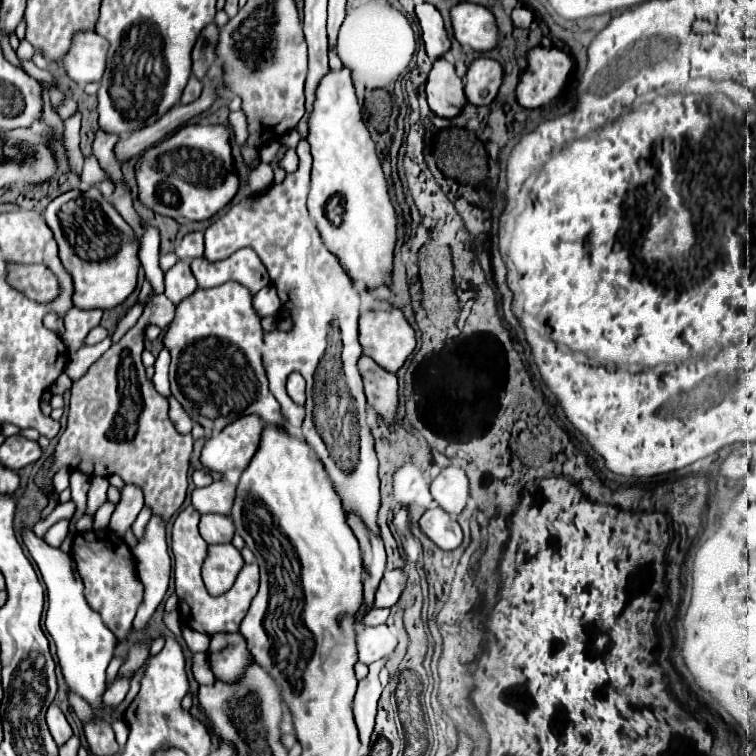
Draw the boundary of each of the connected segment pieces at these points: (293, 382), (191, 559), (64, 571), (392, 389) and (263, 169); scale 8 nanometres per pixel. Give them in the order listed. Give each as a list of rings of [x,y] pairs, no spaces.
[[[293,372],[287,378],[287,394],[295,404],[299,404],[299,406],[305,404],[305,380],[297,372]]]
[[[189,506],[179,512],[173,524],[173,576],[175,576],[175,592],[179,596],[179,614],[181,622],[197,632],[239,632],[239,624],[245,618],[251,600],[257,594],[259,586],[259,568],[257,564],[245,564],[239,572],[239,578],[235,584],[221,596],[211,596],[201,580],[201,564],[207,554],[207,542],[203,538],[179,538],[179,526],[183,526],[183,518],[189,514]]]
[[[31,528],[21,530],[23,542],[39,566],[39,572],[43,576],[43,582],[47,586],[47,616],[45,616],[45,630],[55,642],[57,648],[57,664],[61,668],[61,674],[65,678],[67,690],[81,696],[92,709],[103,708],[103,714],[112,715],[114,708],[101,707],[103,692],[106,691],[106,670],[109,660],[113,658],[113,650],[117,646],[117,638],[113,632],[105,626],[101,616],[95,616],[95,612],[87,606],[83,600],[83,584],[79,582],[79,574],[75,574],[75,562],[69,554],[65,554],[59,548],[49,546],[43,542]]]
[[[361,356],[359,358],[359,374],[365,384],[365,396],[367,404],[375,406],[377,412],[389,422],[395,422],[395,410],[397,410],[397,376],[383,370],[379,364],[375,364],[371,358]]]
[[[259,164],[257,166],[257,170],[253,170],[251,174],[249,174],[249,188],[251,188],[251,192],[255,194],[255,192],[259,192],[259,190],[263,190],[263,188],[267,188],[271,182],[273,182],[273,170],[271,170],[271,166],[269,164]]]

